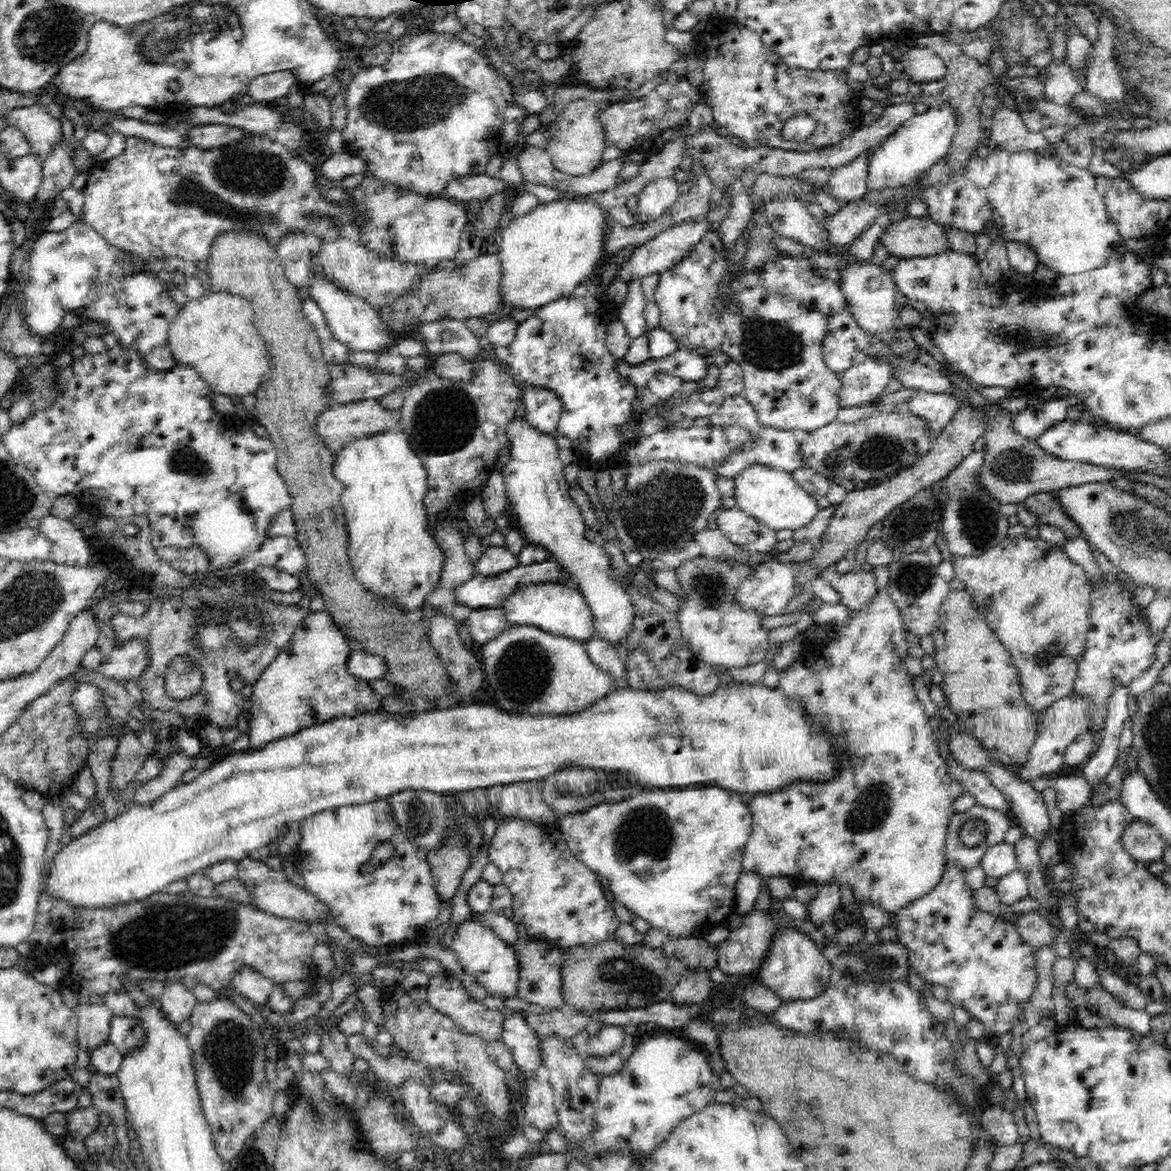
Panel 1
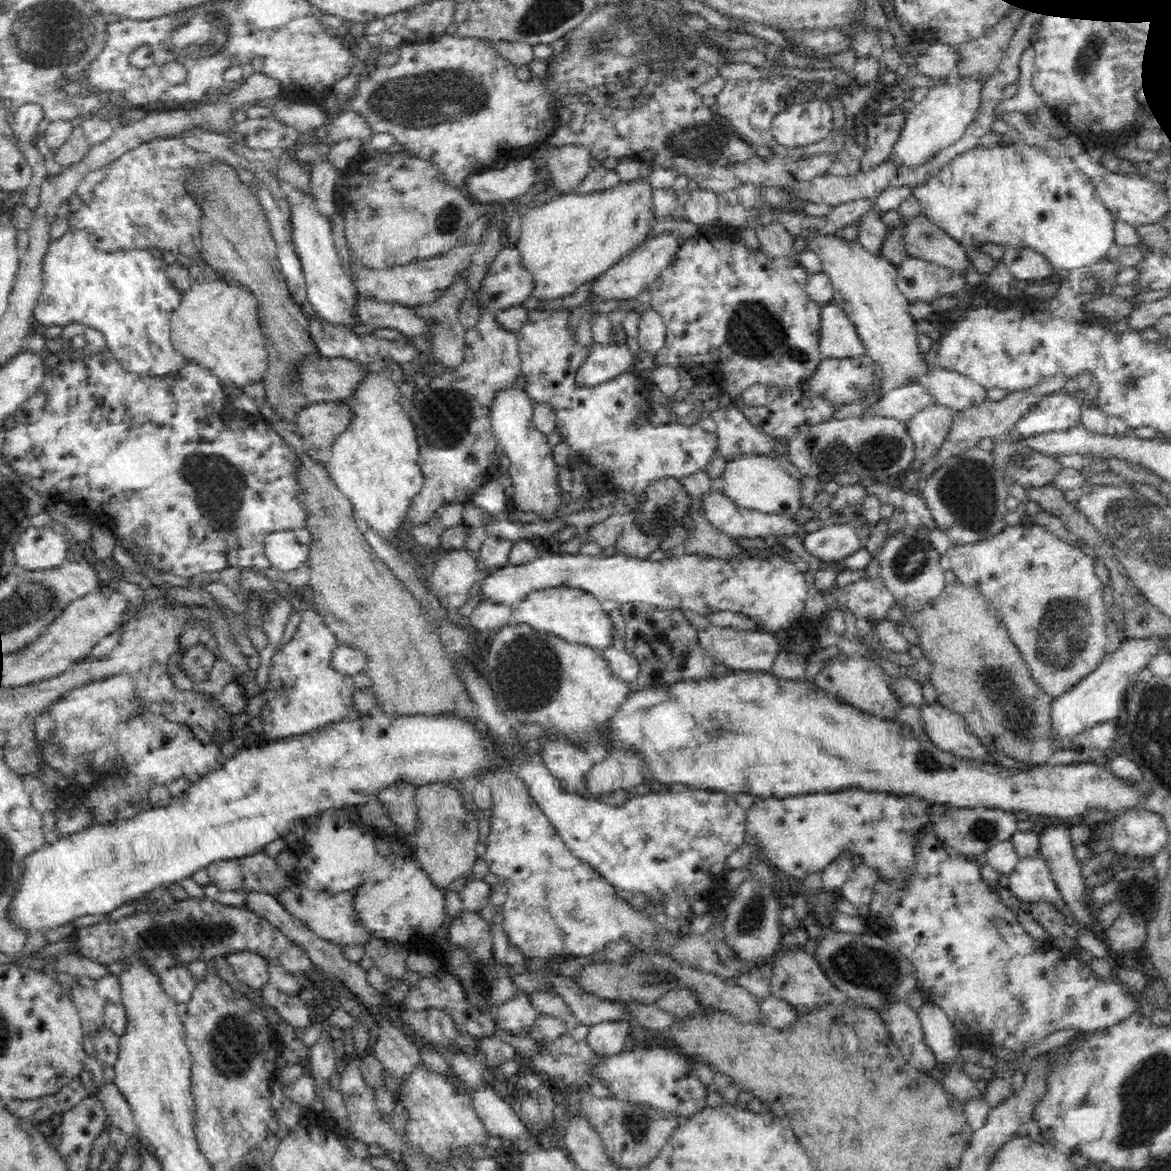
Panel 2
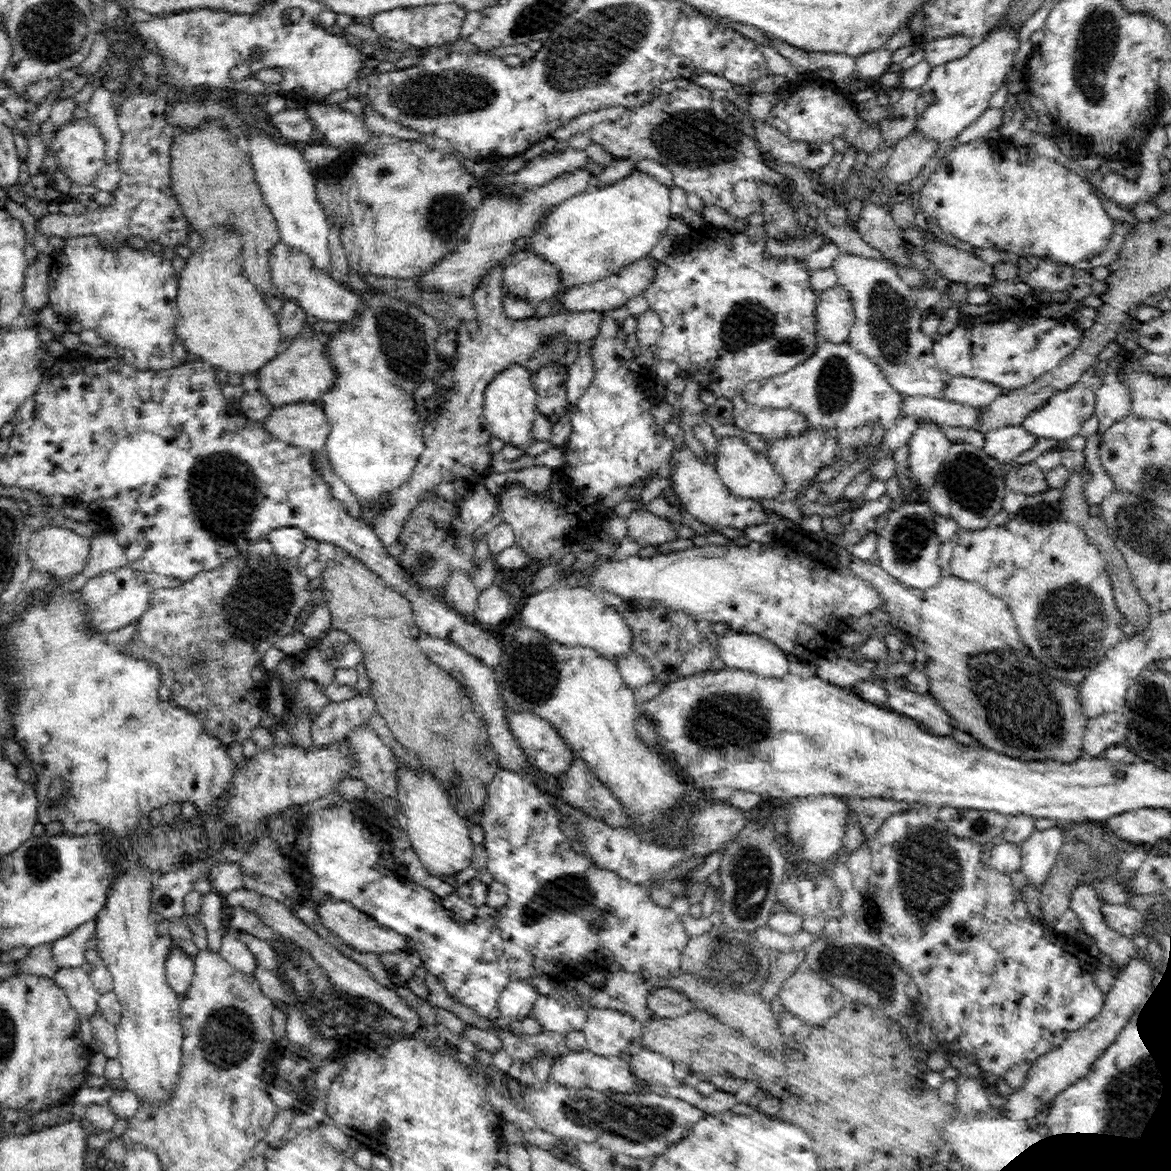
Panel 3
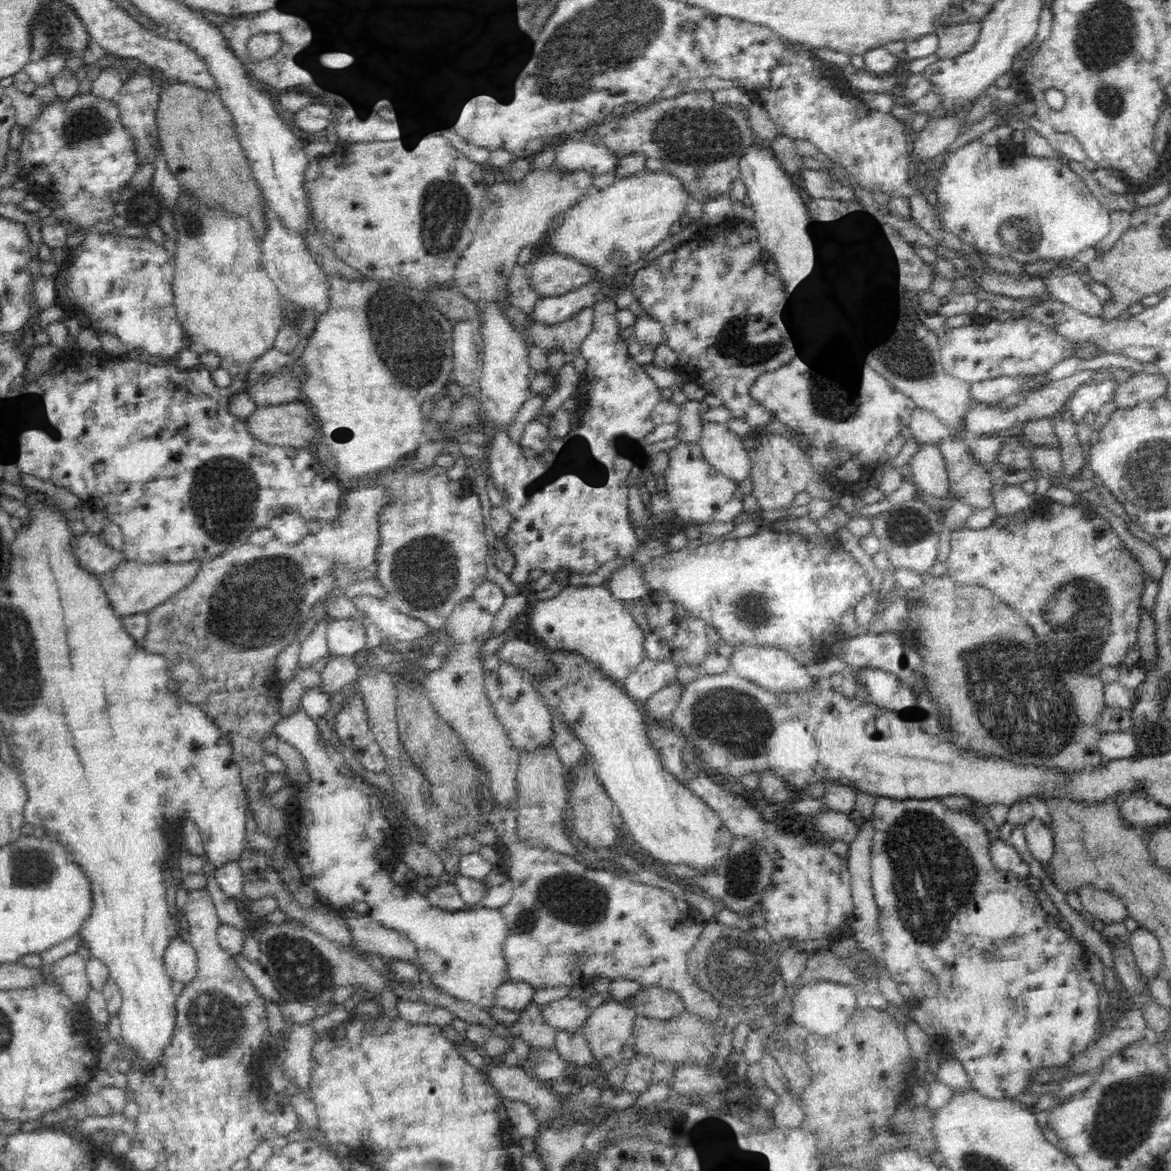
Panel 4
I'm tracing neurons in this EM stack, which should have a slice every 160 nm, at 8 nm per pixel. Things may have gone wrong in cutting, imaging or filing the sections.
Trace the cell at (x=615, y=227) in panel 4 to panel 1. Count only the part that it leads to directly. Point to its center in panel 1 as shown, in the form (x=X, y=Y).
(x=544, y=256)

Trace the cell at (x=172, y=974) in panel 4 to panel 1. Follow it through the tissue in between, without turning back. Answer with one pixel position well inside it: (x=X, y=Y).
(x=177, y=1001)

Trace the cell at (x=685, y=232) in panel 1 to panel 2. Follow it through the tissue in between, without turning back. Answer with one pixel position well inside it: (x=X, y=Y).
(x=635, y=274)

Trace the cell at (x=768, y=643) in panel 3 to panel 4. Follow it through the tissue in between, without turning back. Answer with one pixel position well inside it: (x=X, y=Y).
(x=775, y=671)

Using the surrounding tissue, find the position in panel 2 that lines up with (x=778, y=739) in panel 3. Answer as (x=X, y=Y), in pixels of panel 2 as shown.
(x=778, y=739)

